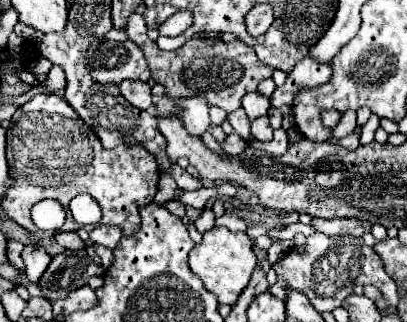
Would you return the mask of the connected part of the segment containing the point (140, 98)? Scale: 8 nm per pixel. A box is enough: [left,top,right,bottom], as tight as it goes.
[119,80,153,110]

